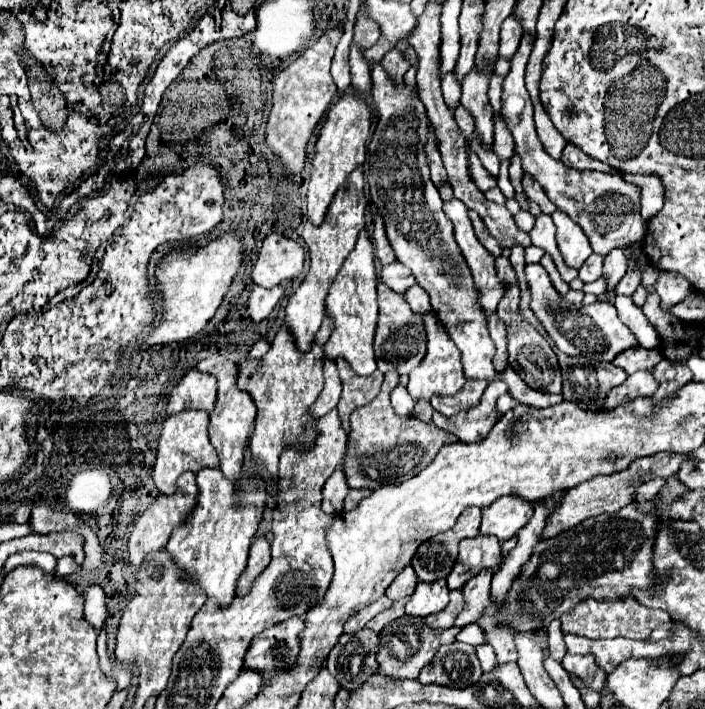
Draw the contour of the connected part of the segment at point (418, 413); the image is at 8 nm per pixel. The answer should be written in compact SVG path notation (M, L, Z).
M417 400L415 402L415 410L413 410L413 416L423 420L423 422L431 422L431 414L433 414L433 408L427 400Z

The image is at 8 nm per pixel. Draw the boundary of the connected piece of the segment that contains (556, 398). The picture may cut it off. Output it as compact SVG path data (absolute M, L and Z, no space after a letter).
M509 368L507 374L503 374L503 382L507 382L509 392L521 404L527 404L527 406L533 406L533 408L549 408L549 406L555 406L555 404L563 402L561 394L547 394L547 392L539 392L539 390L529 388L511 368Z

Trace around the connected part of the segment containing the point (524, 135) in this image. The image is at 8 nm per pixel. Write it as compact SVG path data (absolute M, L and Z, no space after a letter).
M523 34L521 42L511 60L511 72L505 76L503 84L503 102L501 102L501 114L515 138L515 152L521 158L523 170L531 174L545 190L549 200L565 212L571 220L575 220L585 236L589 238L589 244L593 252L607 256L615 248L625 248L631 244L643 241L647 232L647 222L639 214L639 188L625 182L619 174L603 174L603 172L579 172L573 168L567 168L561 160L553 160L541 146L535 122L533 122L533 104L529 98L529 92L525 88L525 66L529 60L529 54L533 50L533 36Z

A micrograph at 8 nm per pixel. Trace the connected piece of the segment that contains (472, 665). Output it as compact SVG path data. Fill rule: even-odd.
M453 642L451 646L441 646L435 654L435 662L425 666L419 674L421 684L441 684L447 688L467 688L473 686L483 674L475 648L471 644Z

